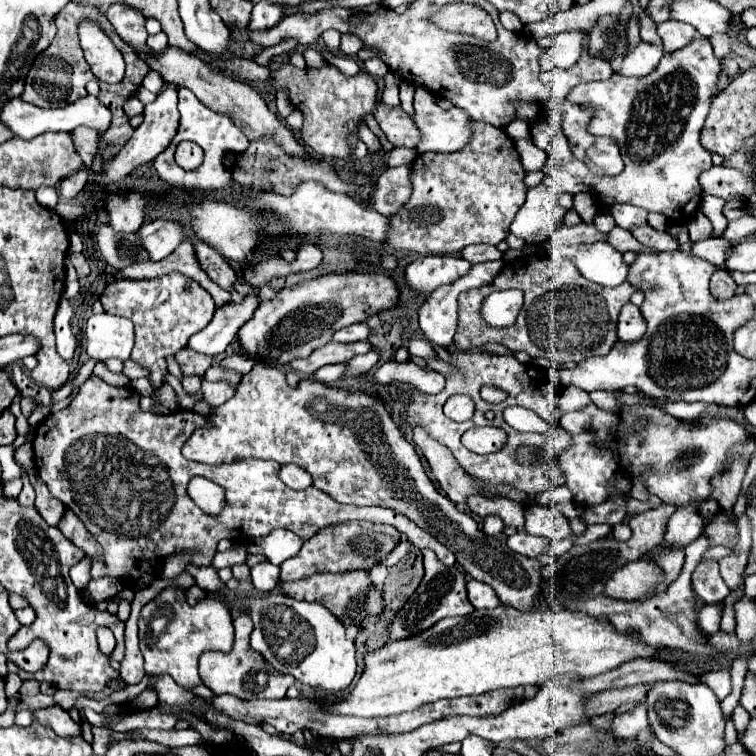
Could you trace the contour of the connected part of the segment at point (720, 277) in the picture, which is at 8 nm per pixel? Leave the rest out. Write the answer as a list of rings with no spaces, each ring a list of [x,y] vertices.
[[[717,270],[711,276],[711,296],[713,298],[717,298],[717,300],[733,298],[735,296],[735,290],[737,290],[737,284],[733,282],[733,278],[727,272]]]

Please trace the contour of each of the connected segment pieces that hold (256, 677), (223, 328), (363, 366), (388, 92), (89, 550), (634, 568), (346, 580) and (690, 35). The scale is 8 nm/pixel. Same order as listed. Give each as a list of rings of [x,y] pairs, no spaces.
[[[241,614],[239,616],[239,626],[235,628],[235,640],[233,640],[233,648],[229,652],[203,652],[199,658],[199,678],[201,682],[213,692],[213,694],[231,694],[237,696],[241,700],[249,700],[253,696],[263,696],[263,698],[285,698],[285,692],[289,686],[293,686],[295,682],[291,680],[291,676],[283,676],[279,672],[275,672],[275,668],[271,668],[271,664],[267,664],[267,660],[263,660],[263,656],[259,656],[259,652],[255,652],[249,646],[249,634],[253,632],[253,622],[249,616]]]
[[[247,294],[243,302],[239,304],[235,302],[231,304],[231,308],[223,308],[223,312],[217,310],[209,326],[189,338],[187,348],[207,356],[223,354],[231,344],[231,340],[237,336],[239,328],[253,316],[257,306],[259,306],[259,298],[253,294]]]
[[[379,350],[367,352],[367,354],[363,354],[363,356],[355,356],[353,360],[349,360],[347,378],[357,376],[357,374],[363,374],[363,372],[369,372],[377,362],[379,362]]]
[[[389,70],[383,80],[385,80],[385,90],[383,90],[381,100],[387,106],[399,106],[401,104],[401,100],[399,100],[399,82],[401,82],[401,76],[395,74],[393,70]]]
[[[71,508],[65,510],[65,514],[63,514],[61,522],[57,524],[57,528],[63,532],[65,538],[69,538],[75,546],[79,546],[87,556],[91,556],[91,558],[101,556],[99,542],[87,532],[87,528],[83,526],[83,522],[75,516],[75,512]]]
[[[637,560],[629,562],[627,566],[619,568],[605,584],[605,594],[617,600],[641,600],[663,580],[663,572],[651,560]]]
[[[353,570],[353,572],[343,572],[343,574],[329,574],[329,572],[319,572],[303,580],[293,580],[293,582],[281,582],[281,592],[289,598],[295,600],[315,600],[329,608],[329,612],[343,624],[343,626],[363,626],[363,618],[371,616],[381,616],[385,610],[385,600],[383,600],[383,590],[371,586],[369,572],[365,570]]]
[[[667,20],[657,26],[657,32],[663,40],[663,50],[665,52],[675,52],[683,46],[687,46],[695,38],[695,28],[689,24],[677,22],[677,20]]]

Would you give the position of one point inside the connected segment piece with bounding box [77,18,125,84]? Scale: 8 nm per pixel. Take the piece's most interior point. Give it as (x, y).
(106, 62)

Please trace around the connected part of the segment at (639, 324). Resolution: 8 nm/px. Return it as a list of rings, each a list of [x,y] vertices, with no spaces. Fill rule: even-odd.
[[[625,304],[619,312],[617,336],[621,342],[635,342],[645,334],[645,320],[637,306]]]

